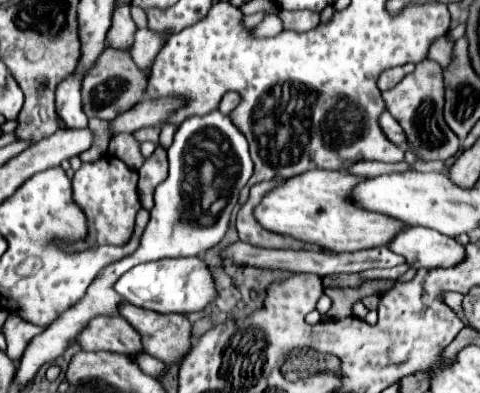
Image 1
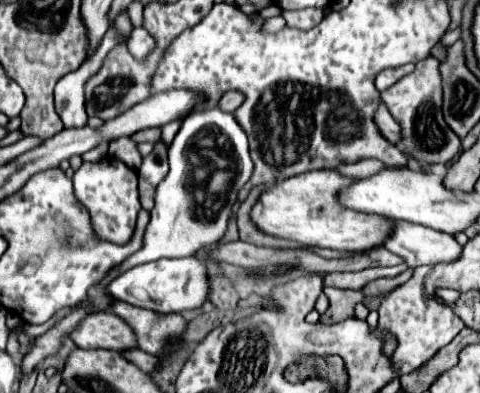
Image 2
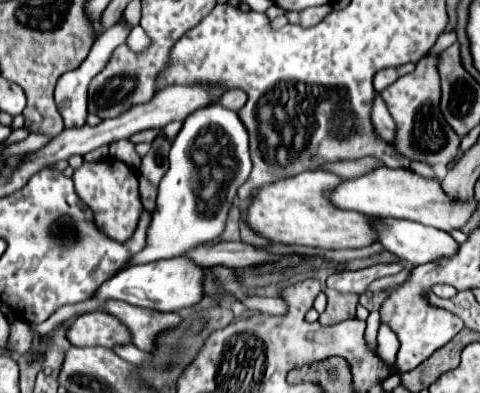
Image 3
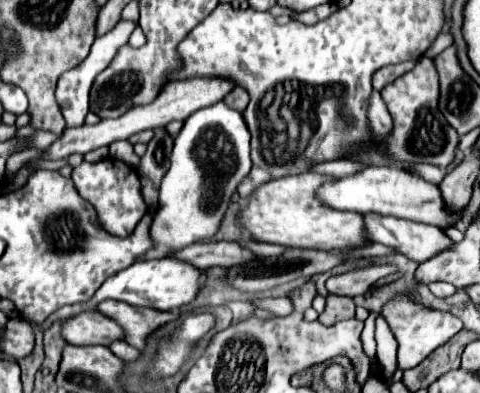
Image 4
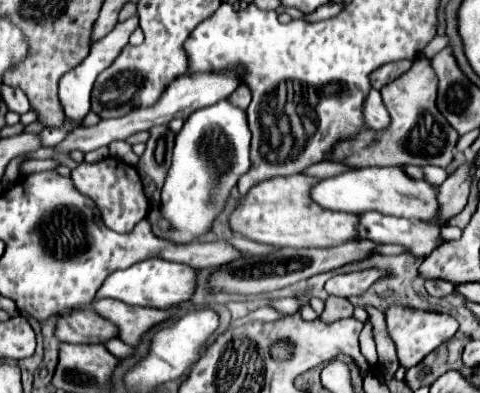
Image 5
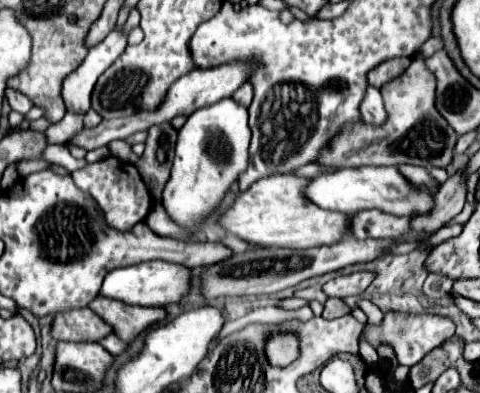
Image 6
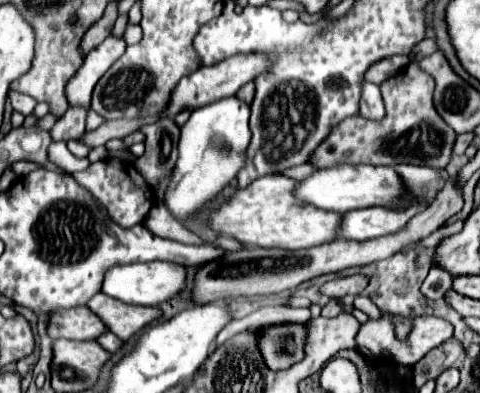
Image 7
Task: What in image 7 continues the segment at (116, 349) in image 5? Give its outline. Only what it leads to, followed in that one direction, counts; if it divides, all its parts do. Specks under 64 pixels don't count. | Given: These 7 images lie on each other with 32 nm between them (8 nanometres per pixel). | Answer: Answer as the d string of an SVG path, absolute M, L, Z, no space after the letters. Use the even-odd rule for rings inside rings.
M106 332L104 336L100 336L100 340L98 340L98 342L100 342L100 346L104 346L110 354L118 352L118 350L122 348L122 344L124 344L124 342L122 342L118 336L114 336L112 332Z

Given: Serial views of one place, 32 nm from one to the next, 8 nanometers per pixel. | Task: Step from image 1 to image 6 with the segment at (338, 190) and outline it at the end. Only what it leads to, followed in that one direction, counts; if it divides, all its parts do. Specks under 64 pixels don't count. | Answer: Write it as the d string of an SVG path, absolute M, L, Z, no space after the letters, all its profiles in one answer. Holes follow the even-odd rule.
M294 174L258 180L246 192L238 194L234 206L226 210L220 222L230 234L266 248L314 248L344 240L350 234L350 218L312 204L304 196L306 184L306 178Z

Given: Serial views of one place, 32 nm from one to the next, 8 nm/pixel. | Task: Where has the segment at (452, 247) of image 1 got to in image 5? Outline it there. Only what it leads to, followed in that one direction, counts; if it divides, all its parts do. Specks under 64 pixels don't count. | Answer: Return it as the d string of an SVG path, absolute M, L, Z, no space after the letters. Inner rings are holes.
M366 212L360 216L360 238L378 244L400 244L416 258L430 256L442 244L440 228L384 216L380 212Z

